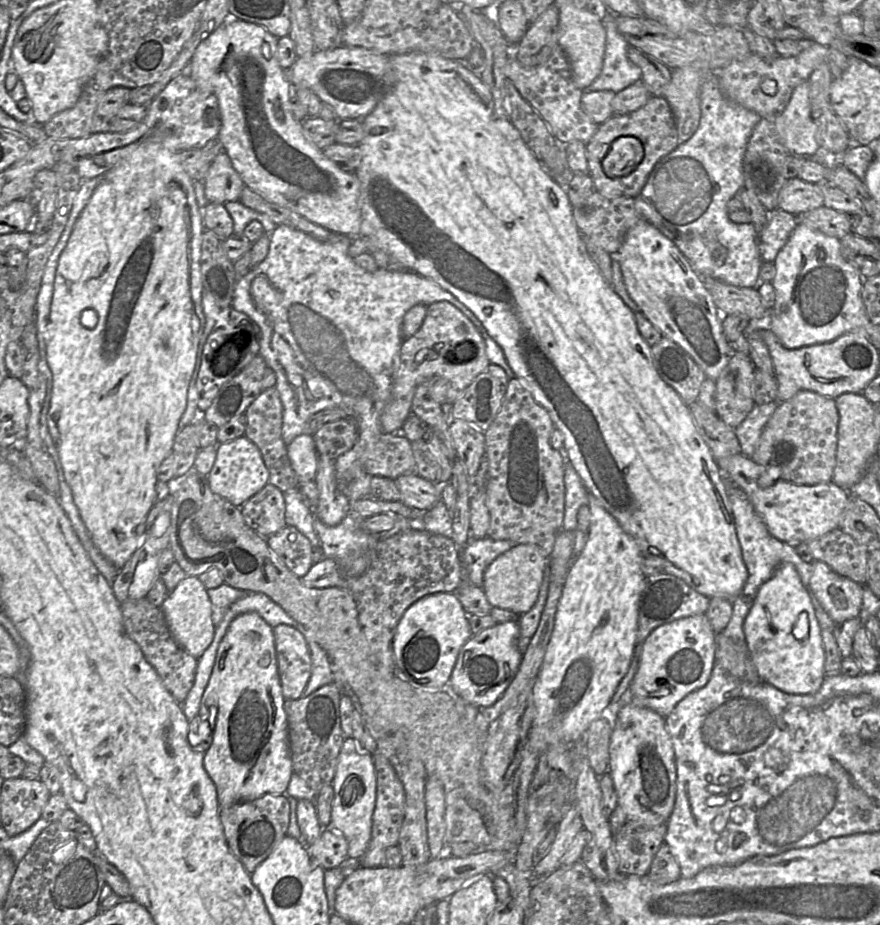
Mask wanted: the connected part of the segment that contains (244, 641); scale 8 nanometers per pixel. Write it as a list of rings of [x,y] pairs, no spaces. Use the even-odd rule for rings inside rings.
[[[247,612],[238,615],[230,623],[223,639],[219,644],[212,673],[201,698],[199,710],[199,715],[202,721],[208,722],[212,728],[212,742],[209,748],[204,753],[203,766],[205,771],[216,786],[218,803],[221,808],[226,808],[244,801],[252,801],[265,794],[286,794],[286,789],[293,774],[293,767],[289,744],[288,721],[286,712],[284,710],[284,701],[285,698],[282,694],[282,688],[278,672],[273,628],[269,626],[256,612]]]

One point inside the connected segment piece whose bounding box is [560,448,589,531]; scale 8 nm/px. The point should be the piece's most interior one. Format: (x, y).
(576, 494)

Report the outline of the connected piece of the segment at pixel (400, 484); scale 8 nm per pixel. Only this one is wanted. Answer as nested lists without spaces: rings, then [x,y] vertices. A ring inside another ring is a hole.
[[[418,474],[402,475],[394,482],[400,492],[400,501],[411,508],[425,511],[442,499],[439,486]]]

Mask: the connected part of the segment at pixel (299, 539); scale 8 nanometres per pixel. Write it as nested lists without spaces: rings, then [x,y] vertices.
[[[286,525],[265,539],[269,548],[298,578],[303,578],[313,566],[314,548],[309,539],[295,527]]]

